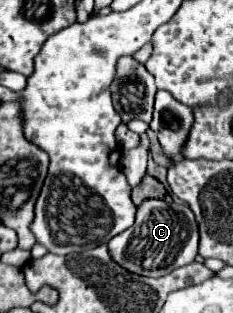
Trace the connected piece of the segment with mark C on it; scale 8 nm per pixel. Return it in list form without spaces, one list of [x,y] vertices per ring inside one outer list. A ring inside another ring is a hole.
[[[147,199],[137,209],[135,225],[109,241],[109,253],[115,263],[119,263],[131,273],[145,277],[161,277],[171,273],[173,269],[193,263],[197,257],[197,243],[197,221],[185,203],[169,205],[163,199]]]

